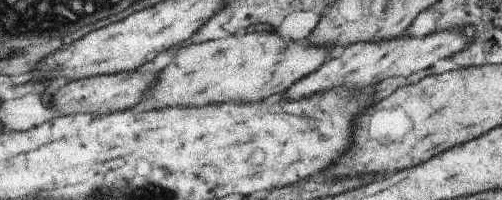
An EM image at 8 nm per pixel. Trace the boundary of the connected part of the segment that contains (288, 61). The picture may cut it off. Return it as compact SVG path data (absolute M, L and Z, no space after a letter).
M245 33L241 37L227 37L223 41L199 42L188 44L176 49L173 59L160 69L154 82L140 97L136 108L141 110L162 110L171 107L199 107L199 105L211 105L211 103L255 103L261 99L267 99L269 95L275 97L286 90L298 79L309 75L316 70L328 57L333 48L318 48L310 46L305 40L281 41L271 33Z

